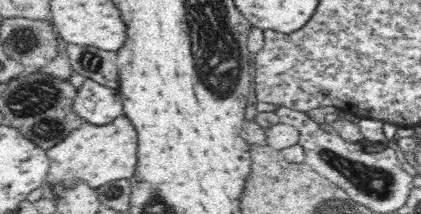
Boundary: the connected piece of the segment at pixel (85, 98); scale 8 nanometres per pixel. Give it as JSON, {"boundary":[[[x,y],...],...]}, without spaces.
{"boundary":[[[85,79],[77,89],[73,110],[92,125],[106,125],[124,114],[118,89],[104,87],[92,79]]]}

